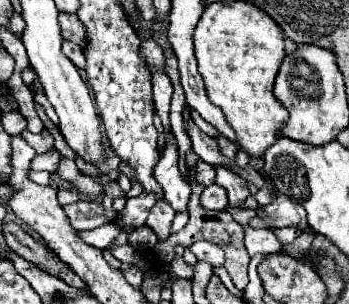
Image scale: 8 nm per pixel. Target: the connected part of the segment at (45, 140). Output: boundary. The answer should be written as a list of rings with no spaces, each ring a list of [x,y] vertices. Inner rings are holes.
[[[25,130],[21,136],[27,140],[29,146],[35,148],[37,154],[45,154],[45,152],[49,152],[49,150],[55,148],[55,146],[53,146],[53,136],[51,136],[47,130],[43,130],[41,134],[31,134],[29,130]]]

